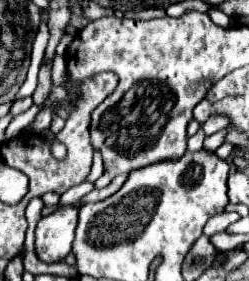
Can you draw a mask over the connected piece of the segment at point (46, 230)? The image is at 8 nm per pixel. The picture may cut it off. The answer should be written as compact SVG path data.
M81 204L61 206L51 216L39 220L35 228L35 252L39 260L53 264L69 254L75 236L79 208Z

